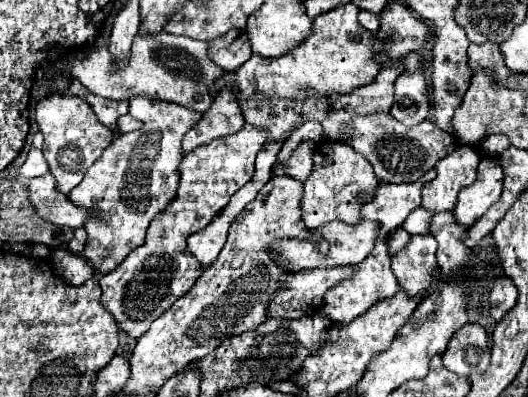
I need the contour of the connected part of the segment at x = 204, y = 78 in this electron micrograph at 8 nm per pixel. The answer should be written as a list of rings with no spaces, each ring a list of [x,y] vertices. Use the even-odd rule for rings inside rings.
[[[161,33],[155,37],[135,37],[133,49],[129,55],[129,65],[123,71],[111,73],[111,55],[107,45],[95,49],[87,57],[71,63],[71,75],[79,79],[91,93],[109,97],[109,99],[125,99],[137,95],[147,95],[161,101],[171,101],[181,107],[193,109],[197,113],[205,113],[211,107],[211,87],[213,83],[225,75],[223,67],[217,67],[209,59],[209,43],[185,37],[173,37],[169,33]]]

